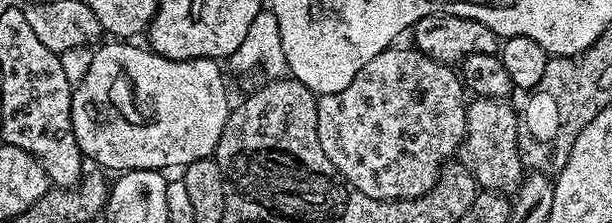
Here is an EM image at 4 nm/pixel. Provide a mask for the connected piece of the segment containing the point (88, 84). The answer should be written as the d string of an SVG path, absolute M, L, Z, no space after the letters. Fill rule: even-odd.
M130 41L106 42L103 42L101 46L94 51L92 65L88 67L88 73L77 83L72 91L72 125L76 133L76 141L80 145L82 152L84 152L85 158L89 160L89 162L90 159L94 162L91 164L97 165L107 172L114 171L113 173L121 173L124 171L162 171L163 169L167 169L166 167L184 169L189 163L211 158L215 149L218 148L220 133L224 133L224 125L228 121L232 110L230 95L226 92L226 79L222 76L221 69L218 68L221 67L219 60L169 59L163 55L155 55L153 51L147 49L145 46L142 46L143 48L133 47L135 44Z

